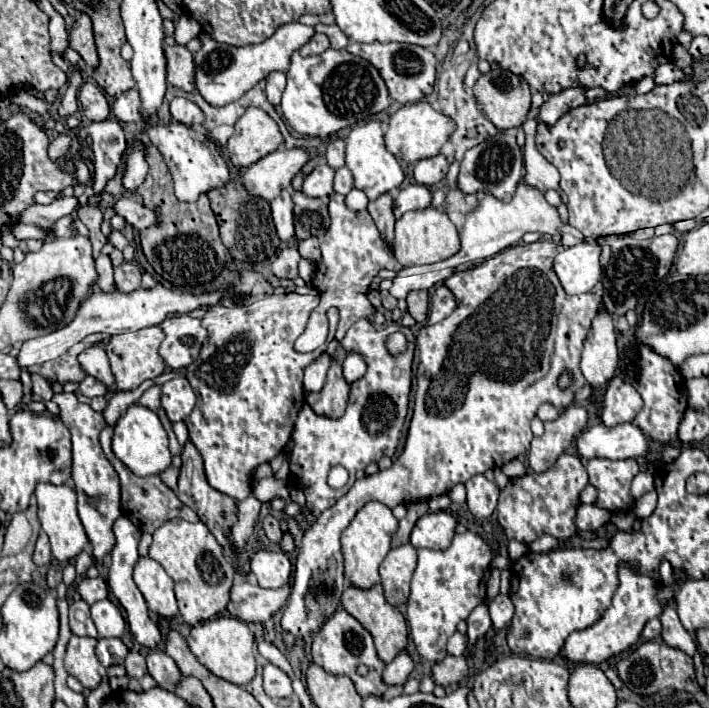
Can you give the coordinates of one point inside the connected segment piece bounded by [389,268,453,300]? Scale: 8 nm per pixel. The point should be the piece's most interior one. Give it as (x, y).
(403, 283)

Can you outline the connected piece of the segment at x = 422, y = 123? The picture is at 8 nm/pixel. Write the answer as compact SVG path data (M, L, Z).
M415 102L409 106L399 108L389 118L389 128L385 132L385 146L387 150L397 158L405 162L419 162L423 158L437 156L441 152L441 146L447 142L447 138L453 132L453 120L437 110L431 108L429 102Z

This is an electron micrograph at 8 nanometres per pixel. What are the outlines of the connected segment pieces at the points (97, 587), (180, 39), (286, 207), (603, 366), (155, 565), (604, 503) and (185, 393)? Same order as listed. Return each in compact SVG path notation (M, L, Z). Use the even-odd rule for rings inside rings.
M83 578L77 586L77 592L81 594L81 598L87 602L87 604L93 604L97 600L105 600L107 598L107 582L105 578Z
M183 14L175 22L175 40L177 40L177 44L187 44L195 36L197 36L197 20Z
M287 190L281 192L279 198L275 198L271 202L271 214L273 214L273 222L277 228L277 234L281 240L291 240L295 236L293 230L293 202Z
M601 306L581 352L581 372L595 392L599 392L615 376L617 360L619 352L615 344L613 318L609 318L609 312Z
M149 556L141 558L135 566L133 578L151 612L163 618L173 618L179 614L177 598L173 594L173 580L159 562Z
M591 458L587 462L587 472L589 472L589 482L599 490L597 506L607 508L611 512L629 510L627 508L631 504L629 486L635 474L639 472L639 466L633 458L627 460Z
M177 376L161 386L161 406L171 422L185 420L195 408L195 392L185 376Z

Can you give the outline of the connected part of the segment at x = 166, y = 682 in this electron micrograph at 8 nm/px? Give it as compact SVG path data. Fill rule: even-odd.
M151 650L147 656L147 670L161 690L173 692L177 688L177 682L181 682L181 672L177 664L165 652Z

